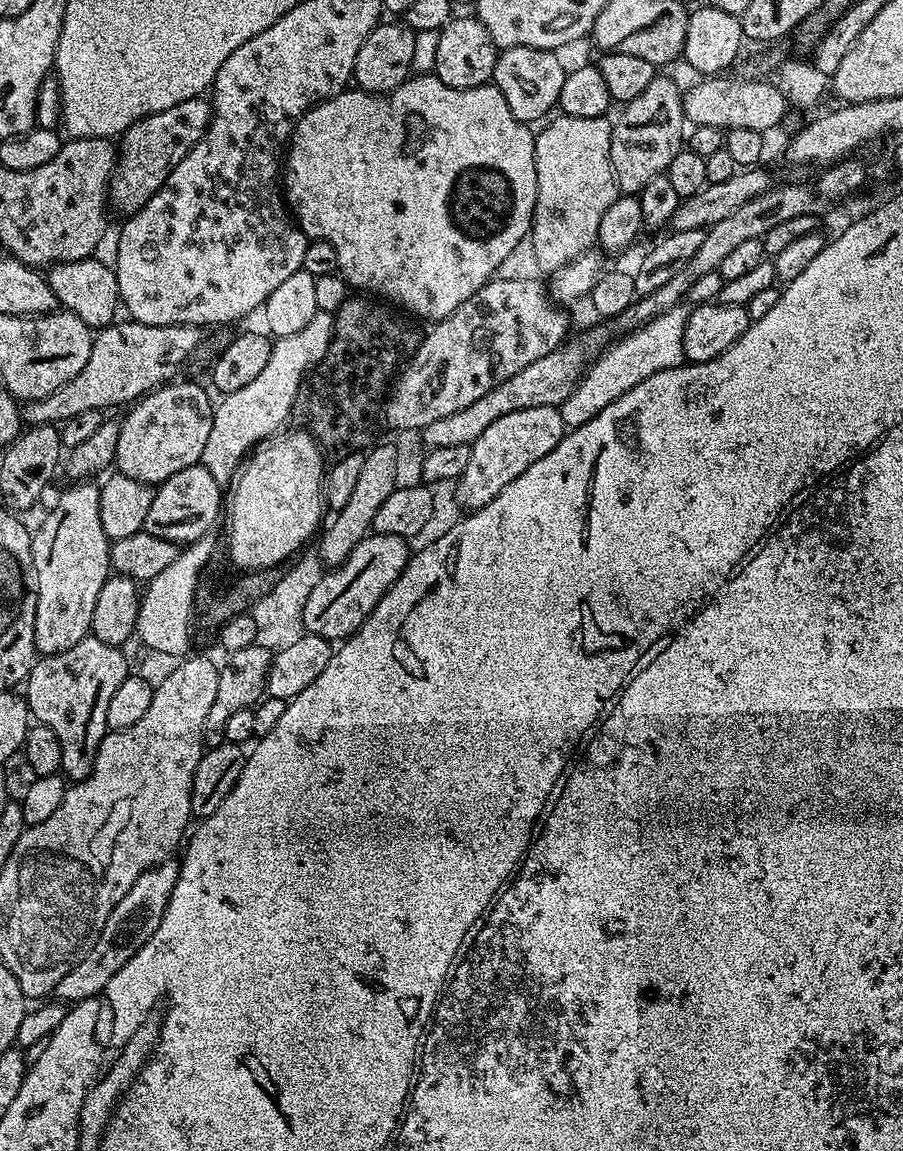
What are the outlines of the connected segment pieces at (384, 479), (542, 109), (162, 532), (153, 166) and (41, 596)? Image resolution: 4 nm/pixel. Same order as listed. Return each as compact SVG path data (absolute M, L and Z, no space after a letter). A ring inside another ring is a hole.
M376 442L364 452L362 470L350 499L347 500L346 506L342 506L340 512L331 517L332 525L328 529L325 527L319 533L318 553L324 566L333 569L342 562L346 562L346 558L354 550L354 546L358 546L358 542L362 542L365 536L372 532L374 514L378 514L378 506L382 506L382 502L386 502L386 498L390 498L390 494L398 487L399 480L396 479L399 476L400 452L394 445Z
M530 46L505 48L497 55L491 83L500 91L502 98L506 98L506 106L510 106L510 114L514 114L514 118L525 122L543 121L559 105L566 67L556 56L559 55L555 51Z
M203 464L178 470L178 474L166 478L164 483L153 491L150 514L146 514L143 531L181 546L187 546L193 540L209 535L213 531L212 523L215 522L216 515L219 512L221 515L222 512L220 492L221 484L214 482L214 474L210 474L210 470L206 470Z
M195 96L186 102L178 102L178 106L170 106L170 110L150 114L131 124L119 137L119 156L108 183L111 211L121 212L121 217L127 218L142 210L158 189L164 187L174 166L178 166L178 162L182 162L182 158L186 158L186 154L190 154L192 147L203 138L211 120L211 103L204 96Z
M76 482L56 500L40 529L32 532L32 561L36 571L34 642L40 656L70 650L92 631L94 602L110 575L110 541L98 514L100 489L92 482Z

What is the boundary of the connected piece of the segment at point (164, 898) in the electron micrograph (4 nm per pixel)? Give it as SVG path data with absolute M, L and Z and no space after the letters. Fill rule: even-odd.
M172 858L143 872L138 882L130 886L122 902L118 902L114 910L110 910L110 918L106 918L106 926L102 926L102 934L98 934L98 942L94 942L86 958L78 962L78 966L74 966L74 970L70 970L70 974L66 974L62 982L58 982L55 995L73 1005L102 991L106 982L110 982L110 978L114 978L114 974L118 974L118 970L122 970L122 966L126 966L126 962L130 962L130 958L134 958L134 954L138 954L138 950L142 950L142 946L150 942L154 930L158 930L158 922L166 912L179 873L180 865Z

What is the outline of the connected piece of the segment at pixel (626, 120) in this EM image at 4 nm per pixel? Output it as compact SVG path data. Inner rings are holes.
M658 74L638 94L638 98L623 105L620 117L615 117L610 138L610 162L614 170L616 187L624 194L638 194L654 178L667 173L674 154L682 150L686 140L684 97L670 77Z

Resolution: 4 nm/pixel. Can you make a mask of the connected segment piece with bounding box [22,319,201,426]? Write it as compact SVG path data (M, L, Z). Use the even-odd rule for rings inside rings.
M129 319L128 324L120 324L121 322L113 322L106 328L101 328L95 333L92 341L92 349L90 350L90 358L86 358L86 366L82 370L78 370L78 374L74 374L74 378L70 378L70 382L66 382L62 386L58 386L58 390L54 390L54 394L50 394L46 398L41 400L30 400L23 405L22 408L22 420L25 425L39 426L41 424L55 424L57 426L64 423L64 421L74 418L74 414L83 414L85 410L98 410L104 412L109 410L108 408L116 408L119 404L123 406L131 405L133 402L140 399L141 396L147 396L149 392L161 387L165 382L171 381L172 376L192 355L196 352L196 347L200 344L200 332L199 327L190 324L171 324L170 326L150 326L149 324L140 324L137 320Z

